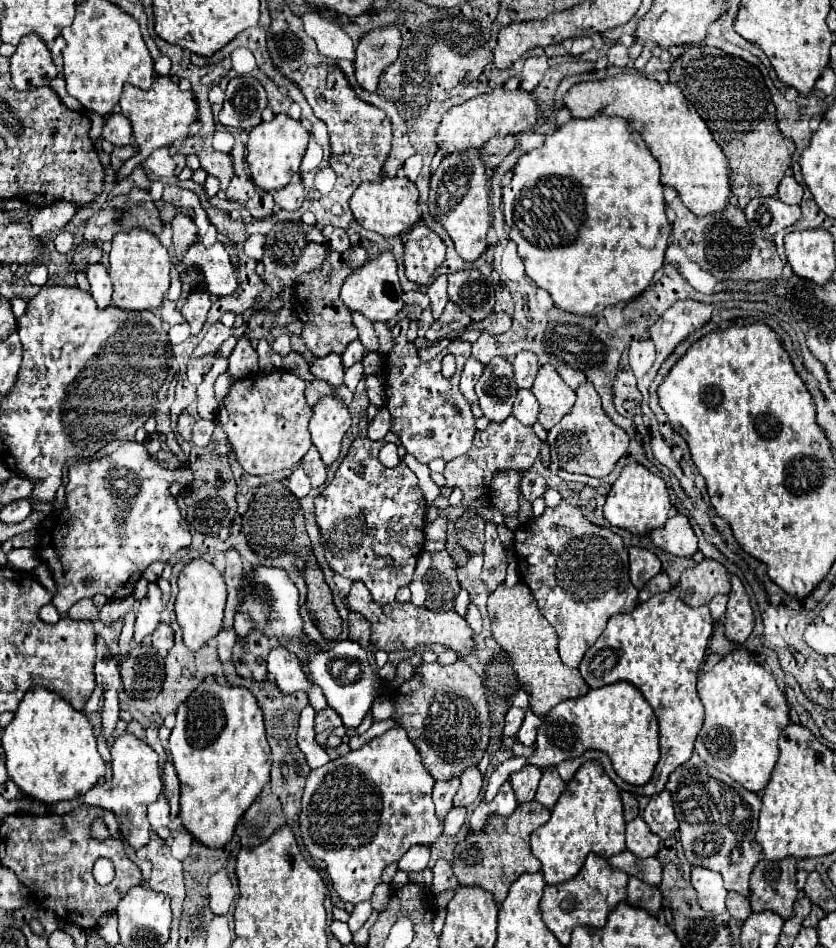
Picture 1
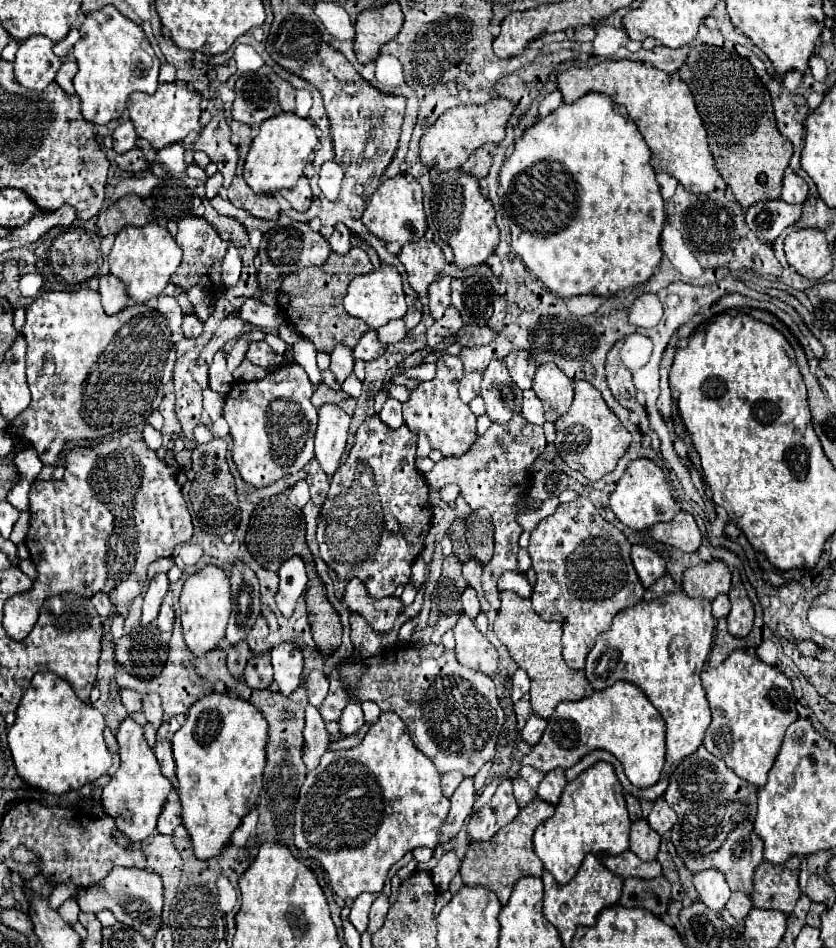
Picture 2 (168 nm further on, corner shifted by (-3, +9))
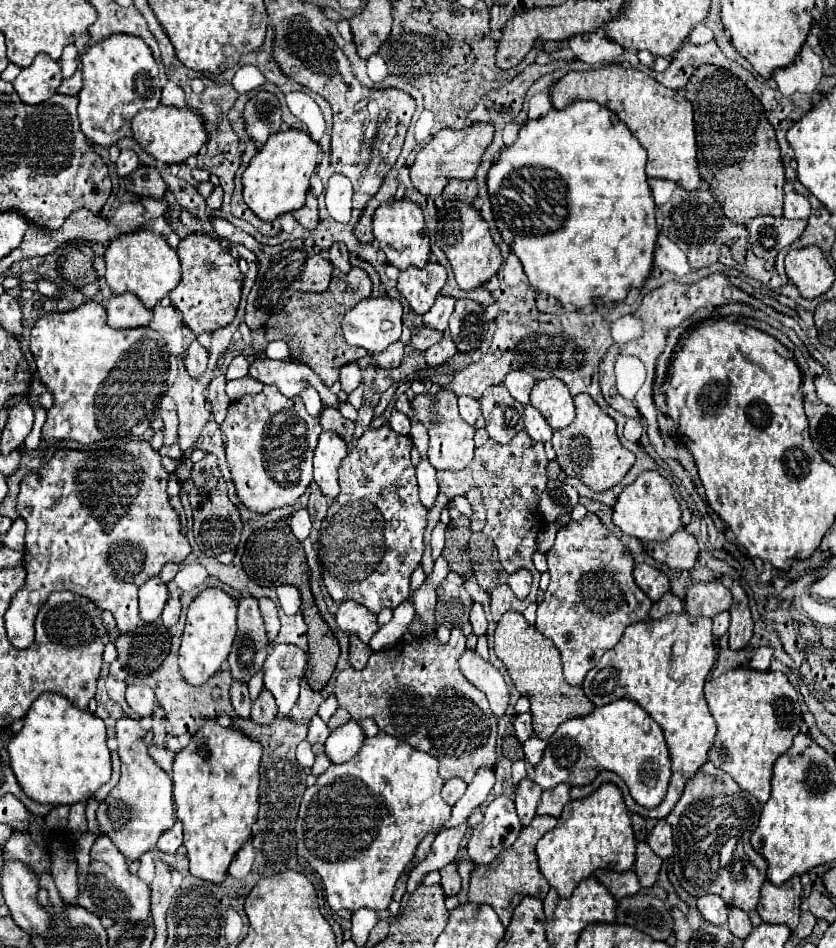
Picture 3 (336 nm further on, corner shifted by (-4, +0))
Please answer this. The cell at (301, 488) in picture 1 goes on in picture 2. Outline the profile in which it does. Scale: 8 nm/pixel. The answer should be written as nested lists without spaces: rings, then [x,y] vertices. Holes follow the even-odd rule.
[[[298,481],[298,483],[290,489],[288,499],[290,499],[296,507],[302,509],[302,507],[310,501],[310,487],[308,487],[308,483],[306,483],[306,481]]]

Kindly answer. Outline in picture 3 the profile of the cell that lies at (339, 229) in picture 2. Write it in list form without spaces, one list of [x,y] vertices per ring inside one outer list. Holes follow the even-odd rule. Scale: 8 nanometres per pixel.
[[[337,242],[337,244],[333,244],[333,246],[329,248],[329,262],[331,262],[335,268],[339,268],[341,272],[349,272],[349,270],[351,270],[349,252],[347,252],[347,248],[345,248],[341,242]]]

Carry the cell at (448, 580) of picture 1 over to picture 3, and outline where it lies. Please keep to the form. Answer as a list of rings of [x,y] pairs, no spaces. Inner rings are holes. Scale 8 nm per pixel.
[[[449,572],[447,578],[437,588],[437,610],[435,620],[437,624],[455,628],[469,622],[471,610],[471,596],[463,586],[463,578],[455,572]]]

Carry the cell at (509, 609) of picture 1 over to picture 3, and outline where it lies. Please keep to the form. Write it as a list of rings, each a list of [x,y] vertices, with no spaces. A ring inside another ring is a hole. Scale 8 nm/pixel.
[[[507,612],[495,628],[495,654],[505,664],[517,692],[531,700],[533,732],[541,740],[549,740],[557,726],[569,718],[587,716],[593,710],[593,702],[583,694],[581,686],[569,686],[561,672],[561,656],[549,638],[545,638],[535,626],[529,626],[523,614]]]

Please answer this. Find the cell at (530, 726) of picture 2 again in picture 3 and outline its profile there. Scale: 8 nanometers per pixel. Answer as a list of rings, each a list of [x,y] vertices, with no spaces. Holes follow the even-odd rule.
[[[531,736],[531,738],[523,744],[523,750],[525,750],[525,760],[527,760],[533,768],[541,762],[545,746],[547,746],[547,744],[545,744],[545,740],[541,740],[541,738],[537,738],[537,736]]]

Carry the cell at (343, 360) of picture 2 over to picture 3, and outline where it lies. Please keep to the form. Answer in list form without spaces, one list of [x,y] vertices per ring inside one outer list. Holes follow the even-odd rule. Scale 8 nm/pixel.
[[[355,362],[343,366],[343,368],[341,368],[339,382],[341,382],[343,390],[345,390],[347,394],[351,394],[351,392],[361,384],[361,368],[359,368]]]

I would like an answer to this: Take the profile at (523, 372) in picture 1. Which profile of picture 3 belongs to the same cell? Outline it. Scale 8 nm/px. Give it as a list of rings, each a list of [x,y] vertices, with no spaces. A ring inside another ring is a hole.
[[[513,370],[513,372],[509,372],[507,378],[505,378],[505,382],[503,382],[503,386],[509,390],[509,394],[511,394],[517,402],[521,402],[523,406],[529,404],[529,392],[531,392],[533,384],[535,384],[535,378],[529,376],[529,374],[523,372],[523,370]]]

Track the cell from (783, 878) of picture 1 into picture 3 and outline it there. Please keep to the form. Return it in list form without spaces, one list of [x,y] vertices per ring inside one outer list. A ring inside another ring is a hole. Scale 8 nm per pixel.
[[[799,876],[789,878],[783,886],[775,886],[765,882],[761,888],[759,916],[767,924],[787,924],[791,930],[797,928],[799,922],[799,906],[801,906],[801,882]]]

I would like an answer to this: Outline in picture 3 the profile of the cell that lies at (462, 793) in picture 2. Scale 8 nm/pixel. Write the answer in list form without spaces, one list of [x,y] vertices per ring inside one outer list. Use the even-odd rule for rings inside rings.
[[[461,824],[459,828],[451,828],[451,830],[443,830],[433,846],[431,846],[431,852],[427,854],[427,858],[423,862],[417,864],[417,868],[409,874],[409,880],[407,880],[407,892],[411,894],[421,882],[423,878],[433,872],[433,870],[441,870],[443,866],[455,862],[457,858],[457,852],[459,852],[459,842],[465,834],[465,828],[467,824]]]

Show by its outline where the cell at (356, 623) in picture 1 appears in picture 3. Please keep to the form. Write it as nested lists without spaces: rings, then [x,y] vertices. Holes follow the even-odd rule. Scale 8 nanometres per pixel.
[[[349,636],[349,664],[355,670],[363,670],[367,666],[367,660],[371,654],[373,654],[373,650],[367,644],[359,642],[355,636]]]

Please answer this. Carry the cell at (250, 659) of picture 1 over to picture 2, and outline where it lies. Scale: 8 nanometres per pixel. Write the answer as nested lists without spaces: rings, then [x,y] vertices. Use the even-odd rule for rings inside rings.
[[[270,651],[262,655],[252,655],[244,669],[244,681],[254,689],[266,689],[272,683],[272,663]]]

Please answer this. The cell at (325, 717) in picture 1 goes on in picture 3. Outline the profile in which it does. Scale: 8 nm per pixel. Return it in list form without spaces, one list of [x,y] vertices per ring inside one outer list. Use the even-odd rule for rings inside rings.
[[[461,628],[451,630],[447,644],[441,644],[433,634],[413,638],[411,642],[401,640],[393,648],[373,652],[365,670],[343,670],[335,680],[335,696],[339,706],[345,708],[353,720],[373,718],[381,732],[409,742],[413,748],[433,754],[439,760],[439,774],[443,780],[453,776],[471,782],[481,766],[495,766],[495,740],[497,740],[497,720],[489,708],[483,692],[471,686],[459,670],[459,656],[465,652],[465,634]]]

